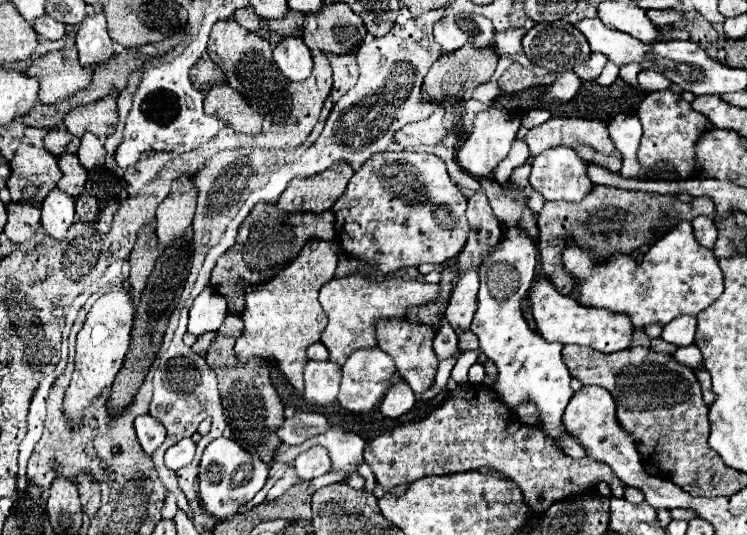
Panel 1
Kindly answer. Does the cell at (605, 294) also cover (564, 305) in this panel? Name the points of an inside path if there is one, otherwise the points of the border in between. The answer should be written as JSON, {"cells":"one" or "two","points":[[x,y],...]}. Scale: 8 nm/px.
{"cells":"two","points":[[574,296],[575,301],[578,301],[582,306],[603,308],[614,314],[628,316],[632,323],[633,331],[635,331]]}

